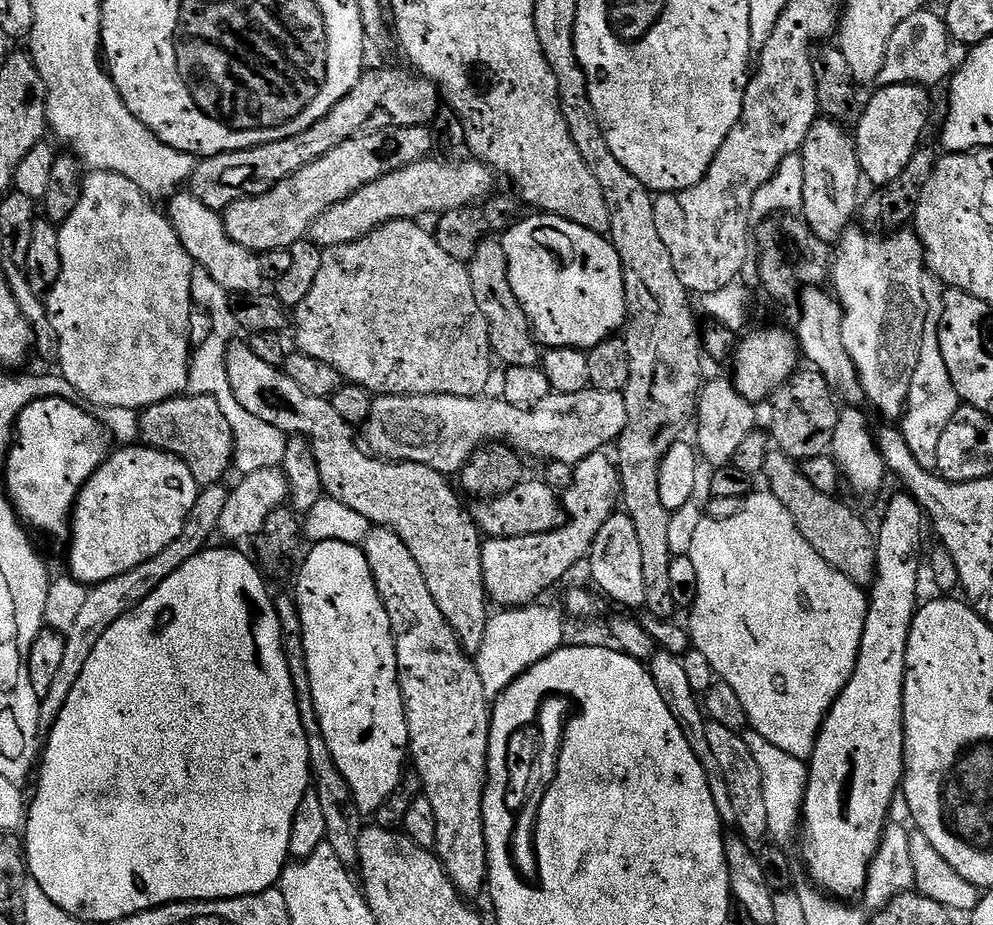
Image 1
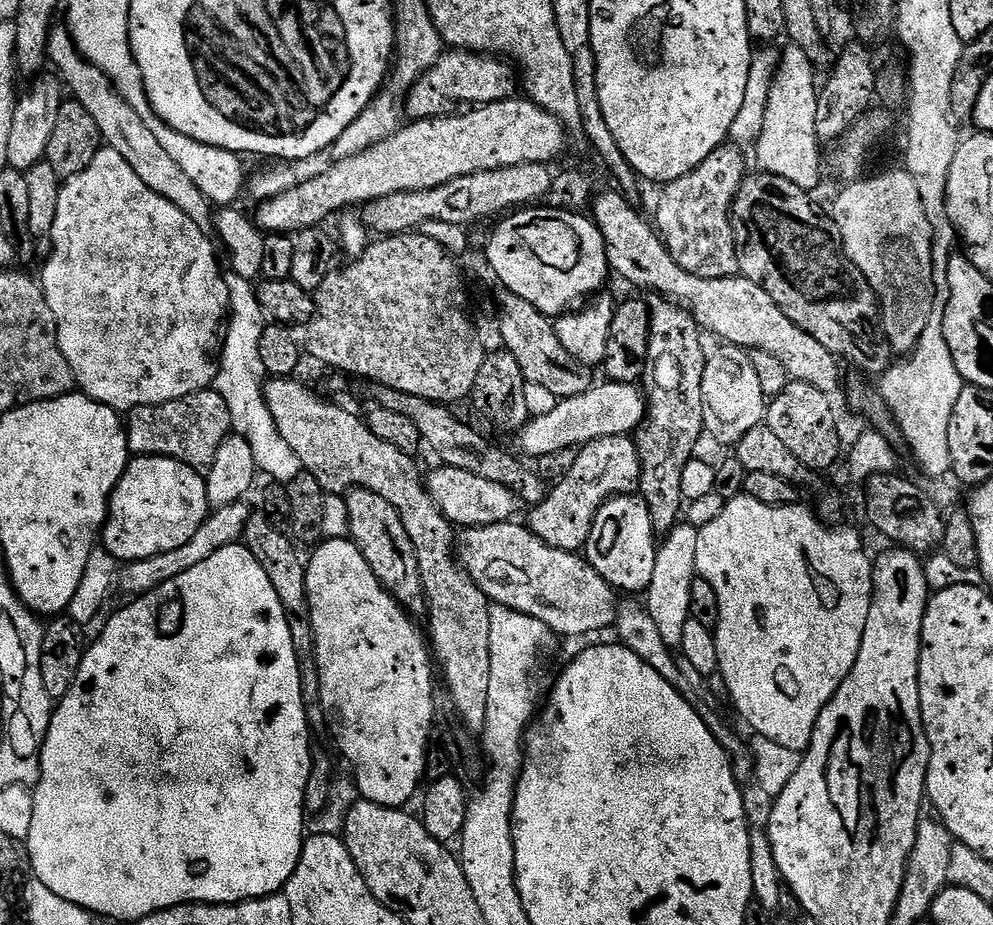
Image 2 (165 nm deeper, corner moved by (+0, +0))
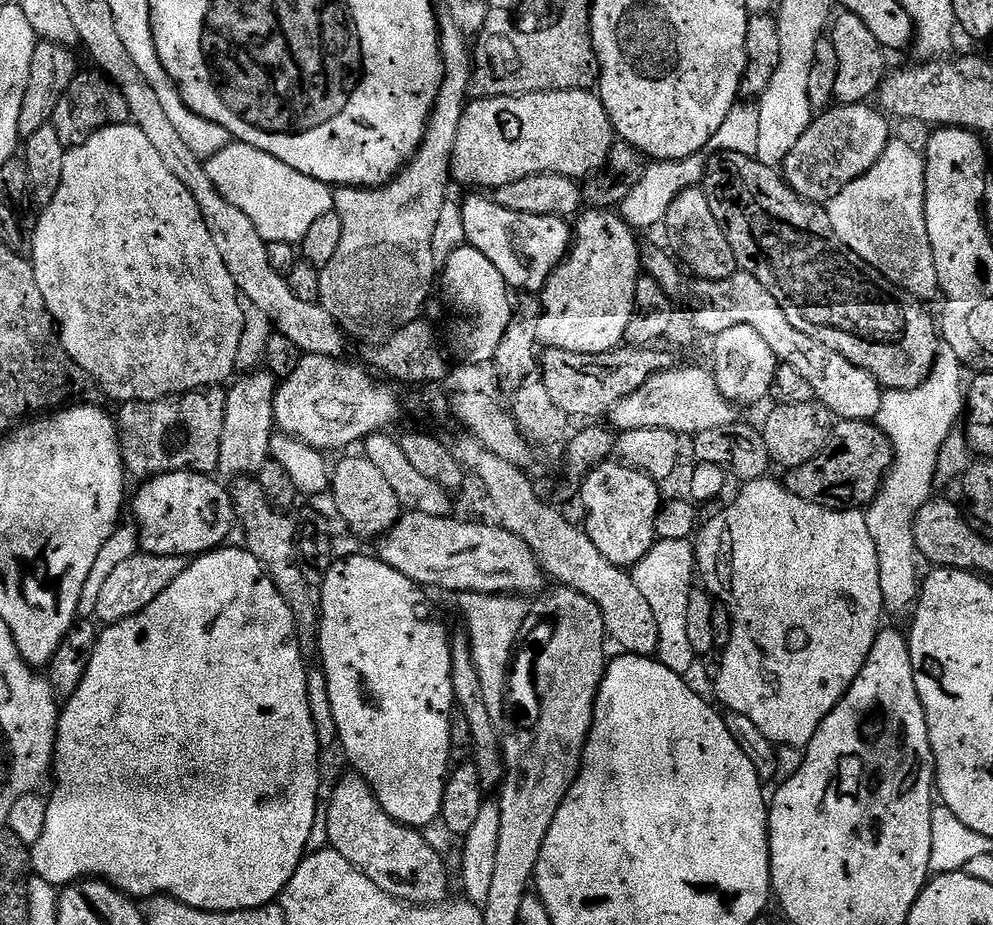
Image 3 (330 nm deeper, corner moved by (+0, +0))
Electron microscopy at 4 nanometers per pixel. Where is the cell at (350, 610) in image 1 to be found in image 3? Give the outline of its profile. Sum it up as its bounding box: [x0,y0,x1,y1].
[318,555,454,830]

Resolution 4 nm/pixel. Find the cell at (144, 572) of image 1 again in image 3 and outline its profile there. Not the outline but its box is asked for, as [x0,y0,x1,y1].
[219,370,278,474]

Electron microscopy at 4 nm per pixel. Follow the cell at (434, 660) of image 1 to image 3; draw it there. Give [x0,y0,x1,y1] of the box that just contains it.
[330,454,402,537]

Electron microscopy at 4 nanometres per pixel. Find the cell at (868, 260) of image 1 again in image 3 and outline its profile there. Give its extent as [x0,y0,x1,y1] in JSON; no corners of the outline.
[826,138,940,301]

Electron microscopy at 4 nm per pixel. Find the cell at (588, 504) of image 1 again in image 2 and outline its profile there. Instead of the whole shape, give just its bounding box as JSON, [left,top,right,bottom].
[526,435,641,553]

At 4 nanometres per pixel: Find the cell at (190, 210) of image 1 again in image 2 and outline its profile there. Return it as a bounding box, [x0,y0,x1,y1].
[47,26,214,229]

